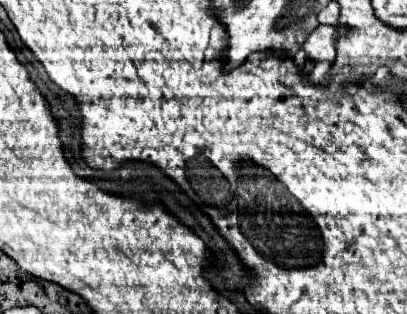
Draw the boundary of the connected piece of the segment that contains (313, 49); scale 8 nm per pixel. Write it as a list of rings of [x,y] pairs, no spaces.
[[[318,25],[302,45],[306,61],[310,61],[312,65],[318,65],[322,61],[332,61],[336,53],[334,49],[336,35],[338,35],[338,27],[334,29],[332,25]]]

